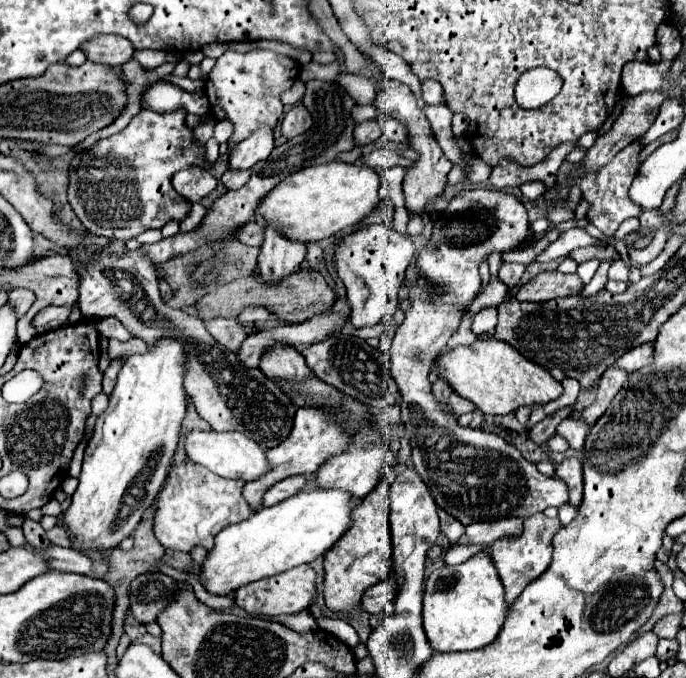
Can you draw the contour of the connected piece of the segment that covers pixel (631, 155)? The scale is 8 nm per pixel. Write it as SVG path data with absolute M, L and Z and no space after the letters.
M637 142L629 144L625 150L621 150L607 166L603 166L603 170L599 170L599 174L587 174L583 176L577 184L583 192L583 198L587 202L591 202L591 212L587 214L589 222L601 230L605 236L613 236L619 228L619 224L629 218L629 216L639 216L639 208L627 198L627 190L639 170L639 164L637 164L637 156L639 156L639 150L641 146Z

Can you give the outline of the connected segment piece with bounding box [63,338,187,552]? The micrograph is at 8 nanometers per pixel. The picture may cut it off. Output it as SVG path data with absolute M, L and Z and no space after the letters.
M159 338L153 346L147 348L145 354L135 354L125 360L113 394L109 396L109 408L103 418L101 442L99 446L85 448L79 486L71 496L71 506L63 514L67 530L71 530L71 536L75 538L75 550L95 548L107 552L109 548L115 548L125 536L135 530L135 526L143 518L143 512L157 498L173 462L181 424L187 412L187 392L183 388L185 370L187 348L173 338Z

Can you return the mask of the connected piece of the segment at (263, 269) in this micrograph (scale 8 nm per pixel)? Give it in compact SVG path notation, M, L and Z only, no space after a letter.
M267 224L257 270L263 274L263 280L267 284L275 284L279 282L279 278L299 268L299 264L305 258L305 252L307 244L289 240L287 236L277 232L273 224Z

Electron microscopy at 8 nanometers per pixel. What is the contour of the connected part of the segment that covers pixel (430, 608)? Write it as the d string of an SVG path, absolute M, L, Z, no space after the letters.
M487 552L459 566L443 566L429 574L423 592L423 630L433 652L479 650L495 642L507 616L503 584L491 566Z

